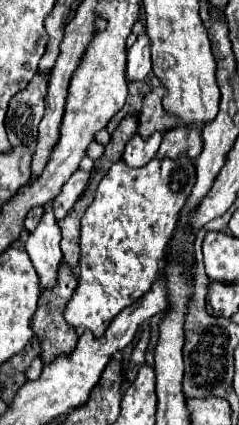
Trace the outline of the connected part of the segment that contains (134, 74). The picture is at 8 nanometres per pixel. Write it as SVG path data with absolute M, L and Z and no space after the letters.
M143 33L137 37L135 45L127 53L125 77L127 81L143 81L149 71L151 71L151 51L149 51L149 39L145 39Z

